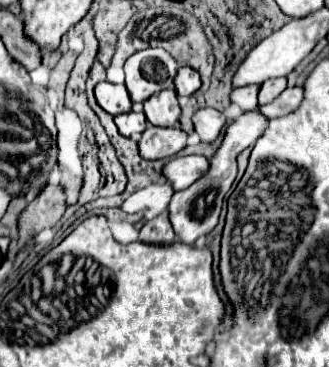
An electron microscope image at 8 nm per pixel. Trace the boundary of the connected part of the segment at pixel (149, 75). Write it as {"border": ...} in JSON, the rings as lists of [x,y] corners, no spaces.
{"border":[[[143,49],[125,61],[125,87],[133,103],[173,87],[179,65],[165,49]]]}

